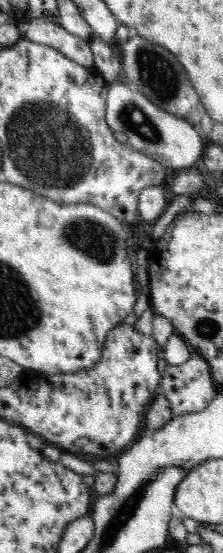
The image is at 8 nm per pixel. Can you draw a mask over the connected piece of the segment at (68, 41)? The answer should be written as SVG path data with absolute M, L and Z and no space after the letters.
M34 18L21 27L24 39L57 49L84 67L94 67L89 41L68 33L56 20Z

